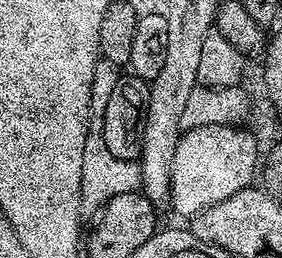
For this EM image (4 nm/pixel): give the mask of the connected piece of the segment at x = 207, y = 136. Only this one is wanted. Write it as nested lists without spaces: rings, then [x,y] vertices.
[[[209,124],[188,129],[180,137],[173,156],[170,209],[194,216],[213,204],[221,204],[221,200],[229,200],[229,196],[248,189],[254,178],[256,181],[260,166],[259,142],[247,128]]]

